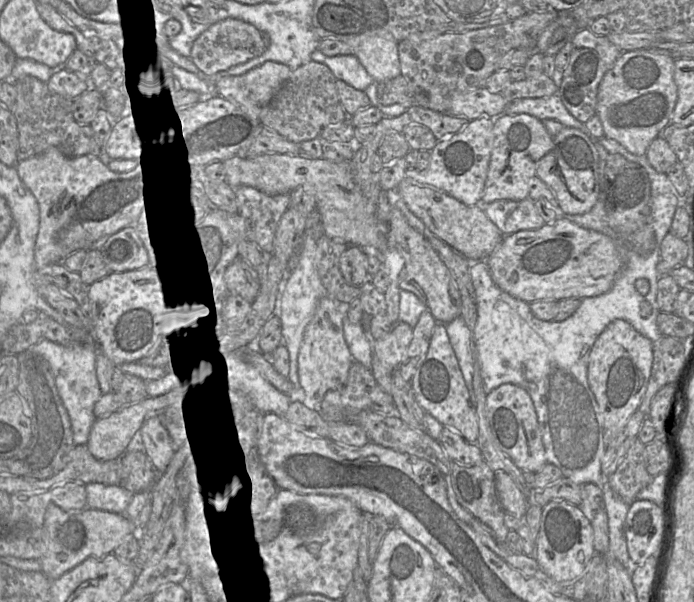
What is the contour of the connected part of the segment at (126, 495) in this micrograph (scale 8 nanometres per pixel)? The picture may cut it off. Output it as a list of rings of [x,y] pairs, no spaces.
[[[90,483],[85,488],[87,508],[116,514],[125,513],[134,495],[120,485]]]

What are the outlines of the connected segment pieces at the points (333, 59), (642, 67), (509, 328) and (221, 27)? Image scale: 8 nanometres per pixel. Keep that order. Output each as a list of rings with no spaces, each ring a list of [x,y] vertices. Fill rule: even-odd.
[[[316,49],[310,59],[326,65],[337,79],[357,90],[364,91],[369,85],[376,82],[354,55],[327,56]]]
[[[647,48],[620,54],[598,86],[595,113],[601,121],[605,138],[617,141],[634,155],[645,155],[649,144],[671,123],[671,116],[677,102],[674,62],[671,56]]]
[[[655,243],[655,247],[653,251],[648,256],[640,255],[637,251],[632,251],[628,249],[624,250],[623,251],[624,265],[621,271],[619,272],[619,274],[617,275],[611,289],[608,292],[601,294],[599,296],[587,297],[587,298],[581,299],[580,305],[578,309],[575,311],[575,313],[562,322],[543,321],[536,318],[531,312],[530,305],[528,303],[522,300],[519,300],[511,296],[510,294],[504,292],[494,283],[486,261],[471,262],[469,266],[469,273],[470,273],[470,277],[474,286],[476,302],[477,302],[477,322],[475,324],[475,327],[473,329],[469,329],[464,319],[461,316],[455,318],[453,321],[446,324],[446,331],[447,331],[450,343],[455,352],[455,355],[457,357],[457,360],[461,369],[461,372],[463,374],[466,386],[468,388],[472,403],[476,406],[476,395],[474,391],[471,391],[472,385],[470,381],[470,375],[473,372],[480,374],[482,378],[482,382],[483,382],[483,391],[486,394],[490,393],[492,390],[499,387],[500,385],[507,384],[507,383],[514,384],[525,389],[532,398],[532,401],[536,410],[538,422],[541,426],[542,440],[545,447],[547,463],[551,463],[557,466],[562,471],[564,477],[571,479],[573,482],[579,485],[584,485],[586,483],[595,483],[602,486],[605,482],[607,482],[607,478],[605,478],[601,472],[601,459],[606,450],[606,445],[604,441],[605,431],[604,431],[603,416],[602,416],[600,407],[596,401],[596,398],[589,387],[588,376],[587,376],[589,355],[590,355],[591,349],[596,339],[598,338],[598,336],[604,331],[604,329],[612,321],[616,319],[623,319],[627,321],[633,326],[633,328],[636,331],[638,331],[643,336],[649,338],[652,342],[655,342],[659,340],[660,338],[662,338],[663,335],[657,324],[657,317],[660,313],[660,310],[658,309],[657,300],[656,300],[657,282],[659,280],[659,274],[657,272],[656,266],[659,261],[660,261],[659,246],[657,246],[656,243]],[[637,279],[646,279],[649,282],[649,292],[645,296],[642,296],[640,293],[638,293],[638,291],[635,288],[635,282]],[[644,300],[646,300],[652,307],[652,312],[648,317],[643,317],[640,314],[640,309],[639,309],[640,303],[643,302]]]
[[[226,18],[211,25],[194,41],[190,58],[209,78],[224,70],[260,55],[265,50],[261,31],[254,25],[237,18]]]

